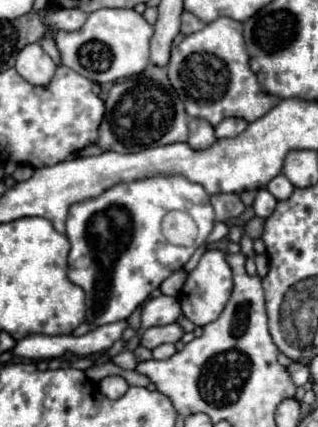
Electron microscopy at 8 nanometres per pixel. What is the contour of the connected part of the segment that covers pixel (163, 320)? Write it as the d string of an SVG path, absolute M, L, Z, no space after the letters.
M158 295L148 299L142 305L142 315L140 315L140 327L148 329L154 325L168 325L174 323L182 315L180 303L176 297L168 295Z

